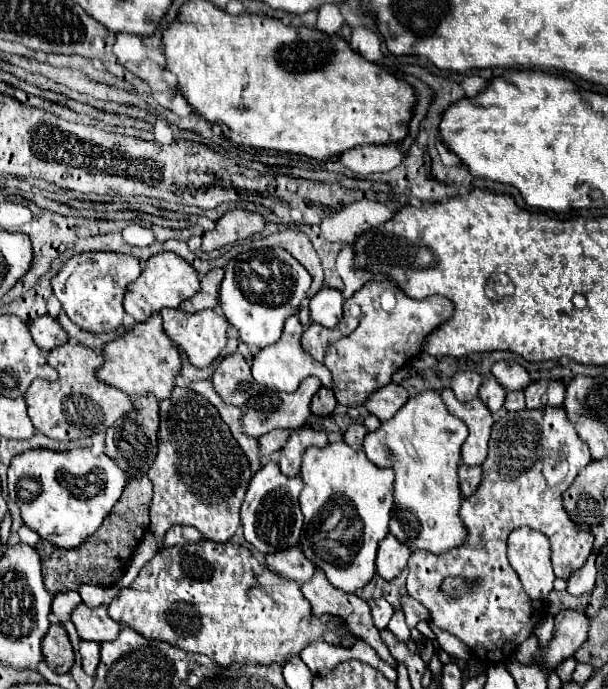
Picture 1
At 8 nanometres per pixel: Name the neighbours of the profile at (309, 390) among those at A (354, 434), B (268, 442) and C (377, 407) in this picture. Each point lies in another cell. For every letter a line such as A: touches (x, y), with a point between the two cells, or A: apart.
A: apart
B: touches (274, 429)
C: apart

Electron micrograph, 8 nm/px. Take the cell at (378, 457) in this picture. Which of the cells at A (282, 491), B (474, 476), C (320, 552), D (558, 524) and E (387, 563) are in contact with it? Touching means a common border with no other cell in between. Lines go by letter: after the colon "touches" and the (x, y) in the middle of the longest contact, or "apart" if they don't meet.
A: apart
B: touches (459, 480)
C: touches (392, 484)
D: touches (456, 547)
E: touches (400, 541)

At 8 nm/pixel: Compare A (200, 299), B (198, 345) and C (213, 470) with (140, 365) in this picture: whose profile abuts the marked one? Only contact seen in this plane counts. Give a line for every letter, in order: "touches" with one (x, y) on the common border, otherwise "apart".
A: apart
B: touches (166, 334)
C: touches (170, 395)

